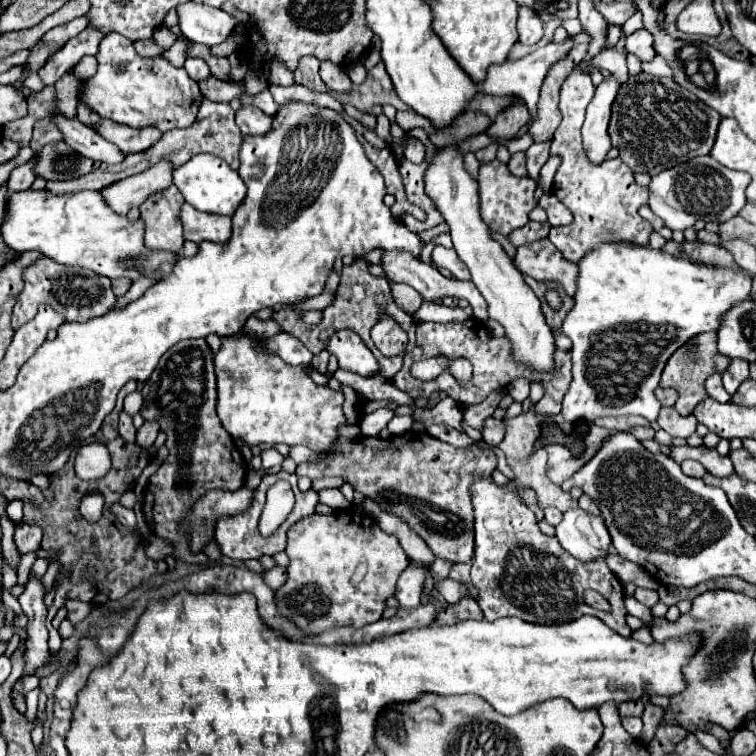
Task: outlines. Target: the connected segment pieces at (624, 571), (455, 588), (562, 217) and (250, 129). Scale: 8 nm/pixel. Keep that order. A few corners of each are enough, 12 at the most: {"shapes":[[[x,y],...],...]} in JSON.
{"shapes":[[[610,553],[606,557],[610,571],[622,585],[660,587],[642,567]],[[444,579],[434,586],[448,603],[468,595],[458,581]],[[552,193],[538,205],[548,213],[550,225],[570,225],[572,215]],[[256,105],[236,111],[236,125],[244,135],[264,135],[272,117]]]}

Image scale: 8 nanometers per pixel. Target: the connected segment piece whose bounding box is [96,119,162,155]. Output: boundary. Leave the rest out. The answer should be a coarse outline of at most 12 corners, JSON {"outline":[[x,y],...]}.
{"outline":[[102,119],[96,131],[124,155],[146,151],[162,137],[154,127]]}

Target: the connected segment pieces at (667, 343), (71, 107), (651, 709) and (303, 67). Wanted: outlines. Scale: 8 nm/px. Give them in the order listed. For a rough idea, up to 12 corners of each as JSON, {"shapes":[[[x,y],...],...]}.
{"shapes":[[[652,247],[578,261],[568,423],[658,421],[666,359],[752,277]],[[66,73],[58,83],[58,113],[74,117],[80,81]],[[641,700],[645,709],[639,742],[647,746],[664,717],[665,710]],[[302,59],[294,71],[294,81],[316,91],[326,91],[318,75],[320,61]]]}

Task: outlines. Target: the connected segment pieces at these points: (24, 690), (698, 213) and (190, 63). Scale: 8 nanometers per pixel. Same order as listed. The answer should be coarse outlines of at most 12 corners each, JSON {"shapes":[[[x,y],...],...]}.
{"shapes":[[[35,675],[23,676],[13,690],[24,696],[40,685]],[[710,155],[652,177],[650,209],[672,231],[728,221],[750,175]],[[186,59],[184,69],[194,81],[210,77],[204,59]]]}

